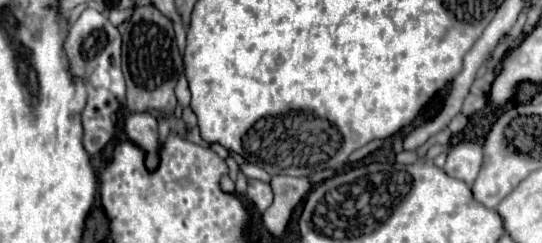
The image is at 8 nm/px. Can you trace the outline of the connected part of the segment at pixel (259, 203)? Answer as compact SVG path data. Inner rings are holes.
M250 181L246 195L248 195L248 199L256 205L256 209L258 209L260 213L264 213L264 211L268 209L268 205L272 205L272 187L270 187L268 183Z

